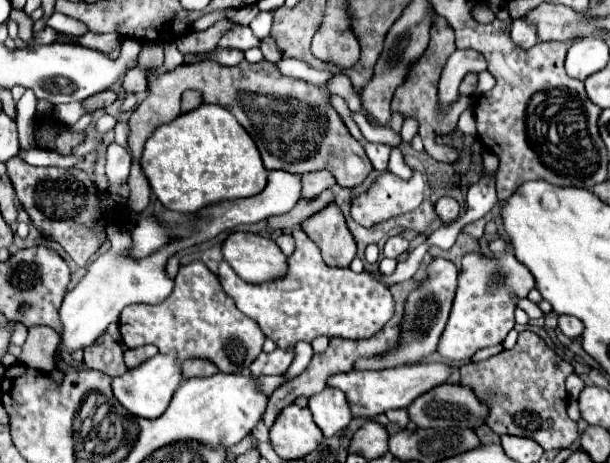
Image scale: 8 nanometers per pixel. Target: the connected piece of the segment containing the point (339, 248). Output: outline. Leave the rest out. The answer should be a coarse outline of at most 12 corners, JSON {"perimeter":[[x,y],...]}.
{"perimeter":[[336,203],[304,221],[330,267],[348,267],[356,241]]}

